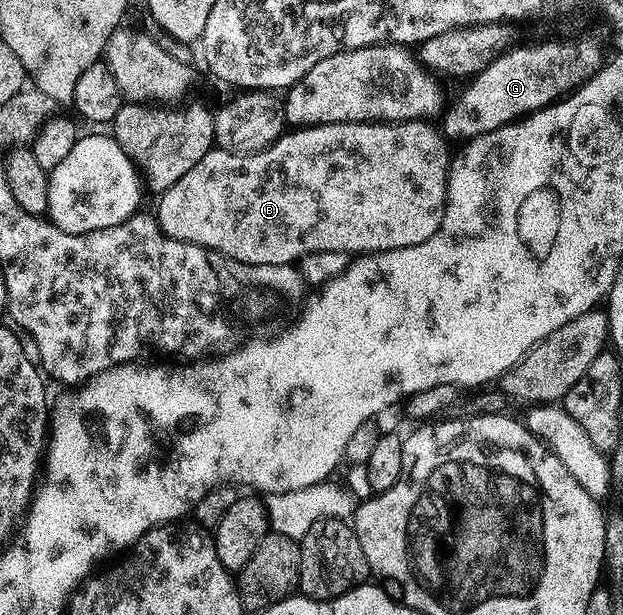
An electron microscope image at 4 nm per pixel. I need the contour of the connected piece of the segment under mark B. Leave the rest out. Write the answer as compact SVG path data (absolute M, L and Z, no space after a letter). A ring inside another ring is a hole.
M412 119L409 121L393 121L390 123L385 121L342 121L341 123L333 123L332 125L295 127L280 135L270 147L257 151L256 153L230 153L228 149L212 147L204 157L197 159L197 163L193 163L193 167L189 167L189 171L185 171L185 175L181 175L181 179L177 179L177 183L173 183L167 189L162 190L160 197L163 198L159 201L159 213L157 212L158 225L163 229L163 233L167 237L172 237L185 243L200 245L206 249L212 249L215 253L223 253L227 257L232 257L241 263L249 263L250 265L289 265L302 262L303 258L309 256L310 253L321 253L323 251L341 251L348 255L366 255L368 253L393 251L401 247L417 247L417 243L425 243L425 239L429 239L429 235L433 235L437 231L437 227L441 227L441 219L447 210L447 176L451 170L451 158L453 156L452 150L447 150L447 145L449 146L448 138L444 137L436 126L434 129L433 126L426 125L423 121L426 120Z

